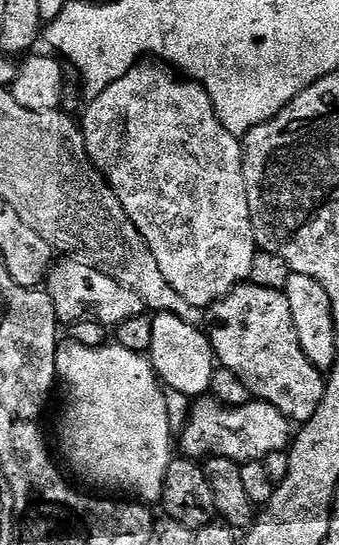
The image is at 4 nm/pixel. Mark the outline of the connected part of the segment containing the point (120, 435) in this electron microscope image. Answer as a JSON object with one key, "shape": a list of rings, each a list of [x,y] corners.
{"shape":[[[67,341],[60,342],[57,349],[57,376],[67,386],[67,400],[63,403],[63,416],[59,419],[59,447],[63,450],[62,462],[67,462],[66,470],[72,476],[76,475],[80,479],[80,484],[86,485],[88,488],[94,489],[99,493],[119,493],[115,491],[132,491],[136,500],[142,501],[147,505],[155,505],[162,500],[163,497],[163,482],[165,481],[165,473],[167,466],[171,463],[173,452],[171,452],[171,443],[173,447],[173,430],[170,427],[169,413],[166,412],[166,397],[164,395],[164,388],[161,386],[161,380],[156,375],[155,369],[151,364],[150,358],[146,354],[139,354],[137,352],[130,352],[118,345],[111,345],[111,347],[86,347],[83,343],[67,343]]]}

